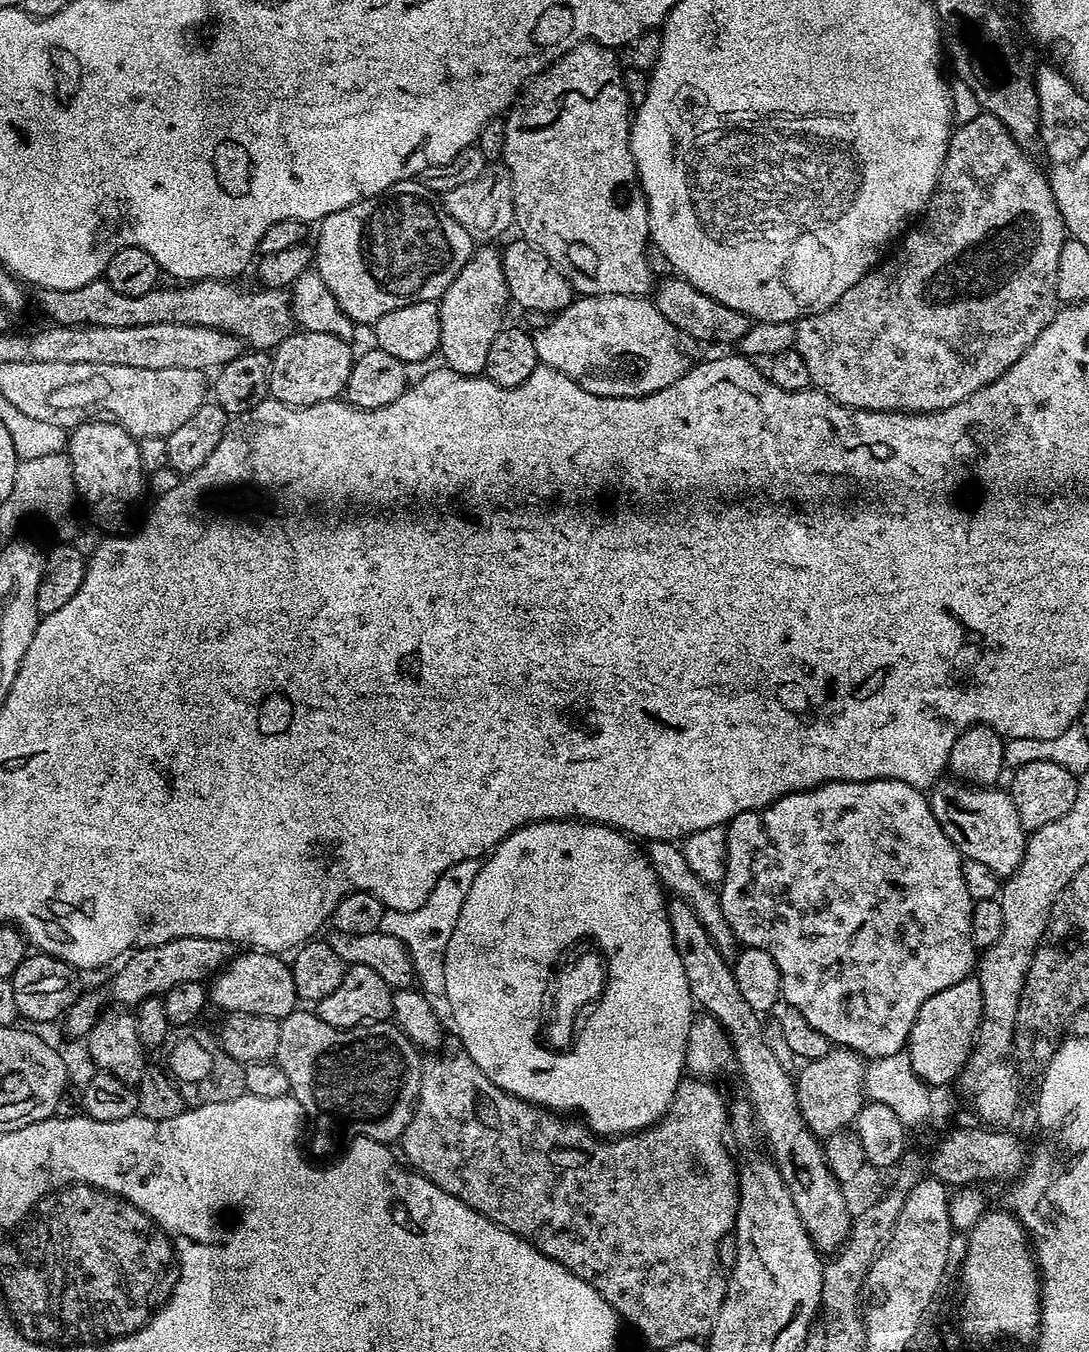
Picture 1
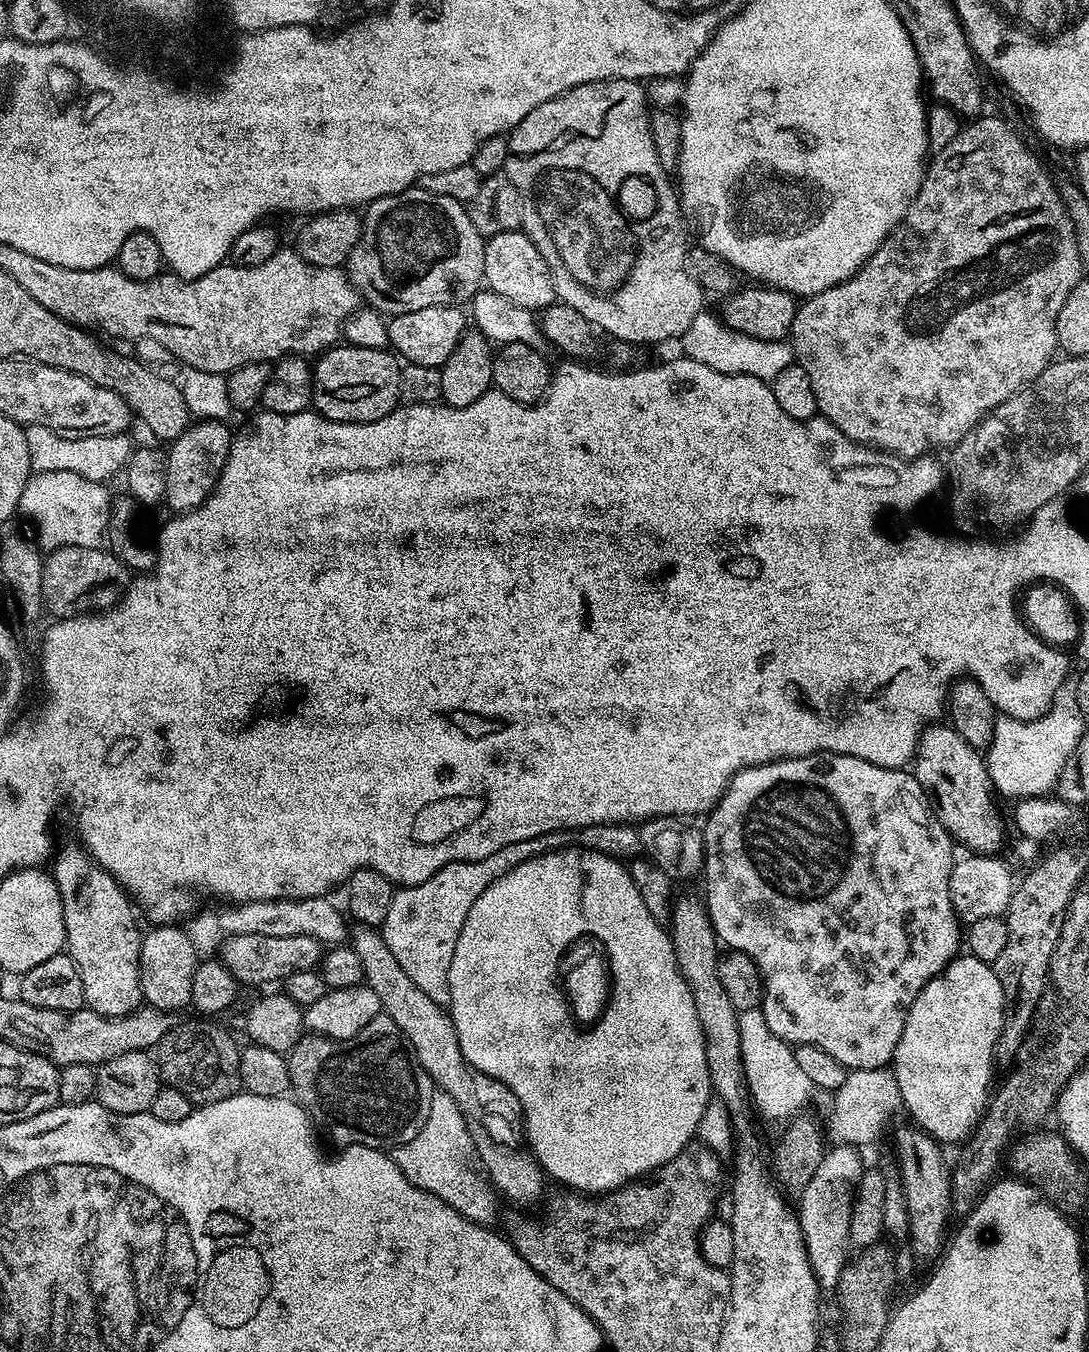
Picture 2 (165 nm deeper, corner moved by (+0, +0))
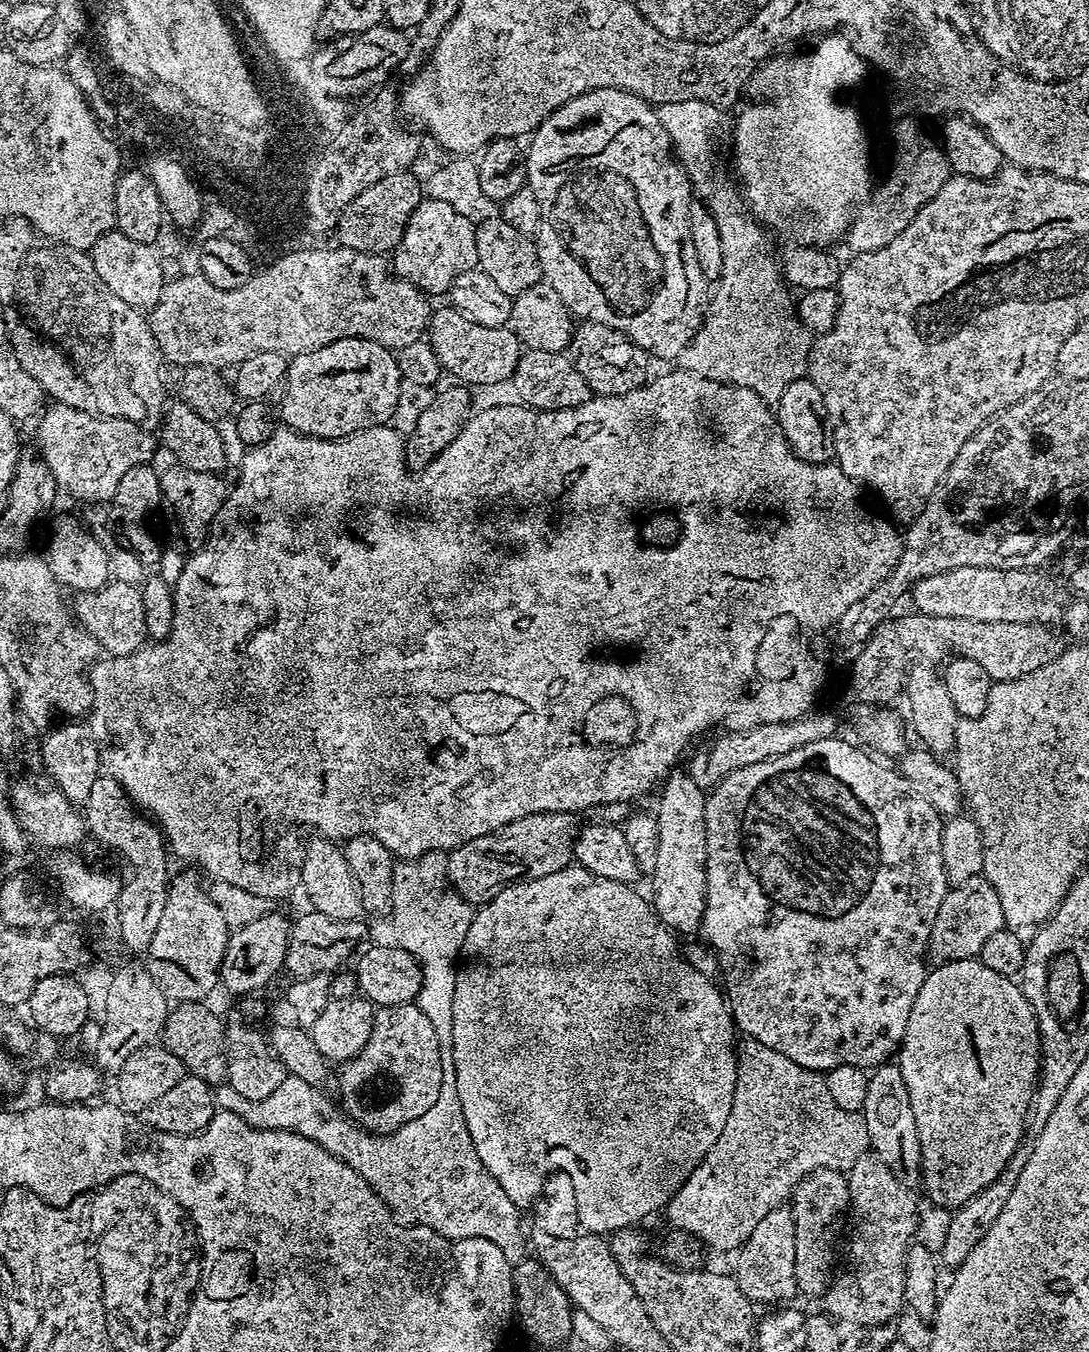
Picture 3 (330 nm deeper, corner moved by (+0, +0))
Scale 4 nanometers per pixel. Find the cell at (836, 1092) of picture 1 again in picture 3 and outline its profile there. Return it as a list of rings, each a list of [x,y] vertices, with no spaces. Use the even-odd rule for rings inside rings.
[[[788,1206],[770,1210],[758,1226],[754,1226],[754,1234],[746,1238],[744,1245],[738,1250],[740,1261],[736,1264],[734,1275],[749,1300],[760,1304],[776,1306],[788,1302],[792,1295],[797,1295],[796,1285],[796,1230],[795,1214]]]

